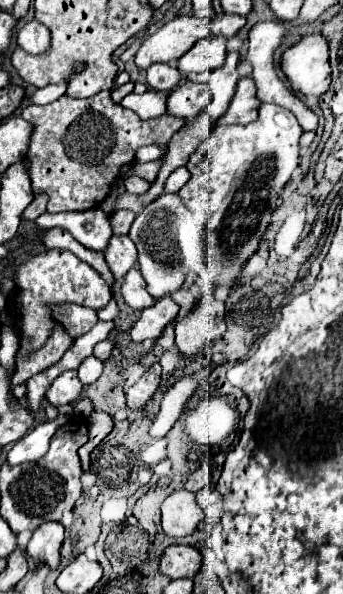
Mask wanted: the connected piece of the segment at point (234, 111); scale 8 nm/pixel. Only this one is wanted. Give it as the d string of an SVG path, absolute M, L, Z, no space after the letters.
M250 76L240 78L236 92L228 104L224 116L218 118L216 124L250 124L258 118L260 102L256 98L256 86Z

